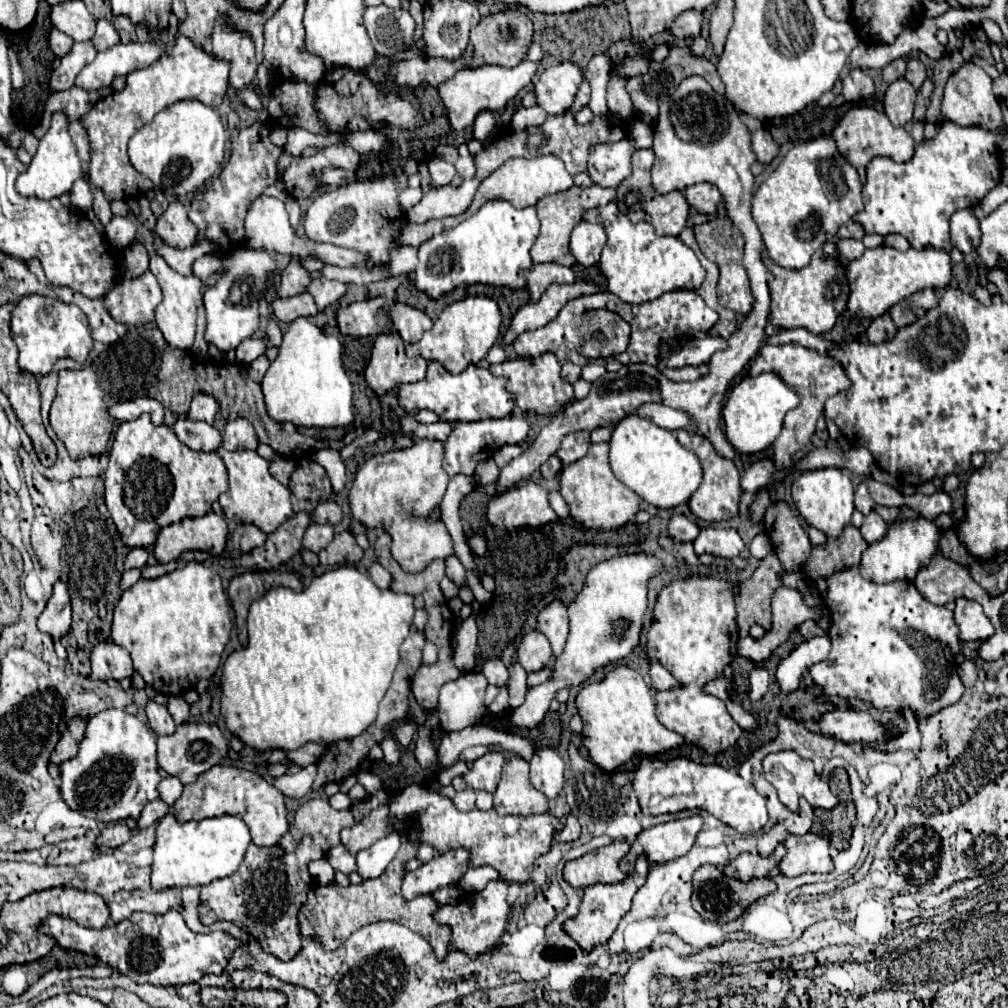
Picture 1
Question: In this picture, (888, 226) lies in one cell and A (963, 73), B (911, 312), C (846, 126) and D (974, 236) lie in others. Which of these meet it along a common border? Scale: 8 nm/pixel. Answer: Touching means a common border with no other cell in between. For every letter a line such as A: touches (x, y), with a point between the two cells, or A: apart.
A: touches (973, 126)
B: apart
C: touches (889, 158)
D: touches (949, 221)

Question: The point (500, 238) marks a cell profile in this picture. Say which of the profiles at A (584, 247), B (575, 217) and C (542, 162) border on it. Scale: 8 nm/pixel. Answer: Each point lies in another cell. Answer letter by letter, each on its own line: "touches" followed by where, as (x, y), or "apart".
A: apart
B: touches (537, 235)
C: touches (490, 200)

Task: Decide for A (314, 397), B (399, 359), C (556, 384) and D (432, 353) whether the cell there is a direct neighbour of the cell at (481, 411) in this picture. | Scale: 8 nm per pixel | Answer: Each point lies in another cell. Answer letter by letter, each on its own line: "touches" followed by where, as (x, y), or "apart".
A: apart
B: touches (414, 382)
C: touches (506, 384)
D: touches (454, 372)

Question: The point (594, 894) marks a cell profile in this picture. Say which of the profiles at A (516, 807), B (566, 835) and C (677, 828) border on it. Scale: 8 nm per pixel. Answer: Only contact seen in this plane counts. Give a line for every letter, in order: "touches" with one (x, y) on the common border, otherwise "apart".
A: apart
B: apart
C: touches (637, 859)

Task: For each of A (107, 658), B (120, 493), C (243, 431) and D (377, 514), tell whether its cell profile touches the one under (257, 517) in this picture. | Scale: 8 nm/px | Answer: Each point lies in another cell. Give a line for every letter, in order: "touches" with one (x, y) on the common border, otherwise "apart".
A: apart
B: touches (227, 474)
C: touches (237, 450)
D: apart

